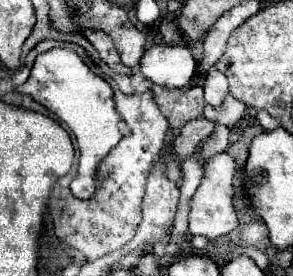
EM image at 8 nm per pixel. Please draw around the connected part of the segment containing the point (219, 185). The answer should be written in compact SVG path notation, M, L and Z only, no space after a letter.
M226 152L214 156L206 166L206 176L202 178L198 190L190 198L190 214L188 214L188 232L192 236L202 234L208 240L216 240L238 226L238 218L234 212L232 196L234 196L234 180L236 180L236 160Z

